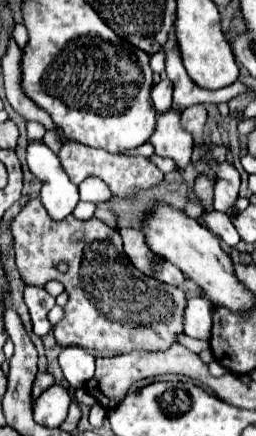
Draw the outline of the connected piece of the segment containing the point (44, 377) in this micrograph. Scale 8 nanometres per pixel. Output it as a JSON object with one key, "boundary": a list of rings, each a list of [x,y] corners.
{"boundary":[[[37,373],[35,383],[33,383],[33,393],[31,393],[33,403],[35,403],[37,397],[43,393],[43,389],[45,389],[45,387],[51,387],[53,383],[55,383],[55,377],[53,377],[51,373]]]}

